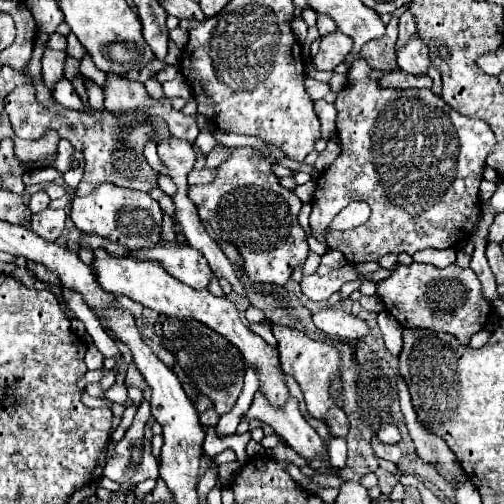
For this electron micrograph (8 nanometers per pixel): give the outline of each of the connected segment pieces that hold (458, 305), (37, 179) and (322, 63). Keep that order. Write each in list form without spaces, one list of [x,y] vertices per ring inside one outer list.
[[[424,263],[398,265],[388,279],[378,283],[376,293],[382,297],[386,311],[402,327],[448,331],[464,345],[470,343],[474,333],[484,329],[492,313],[492,305],[482,297],[482,285],[470,267],[462,269],[458,265],[448,265],[438,269]]]
[[[47,167],[43,169],[33,169],[27,171],[23,175],[23,183],[24,185],[31,186],[37,184],[44,184],[48,182],[53,182],[62,177],[62,173],[58,172],[57,170]]]
[[[340,31],[324,35],[320,39],[320,51],[314,57],[316,69],[320,71],[332,71],[338,63],[344,61],[344,57],[352,51],[352,39]]]

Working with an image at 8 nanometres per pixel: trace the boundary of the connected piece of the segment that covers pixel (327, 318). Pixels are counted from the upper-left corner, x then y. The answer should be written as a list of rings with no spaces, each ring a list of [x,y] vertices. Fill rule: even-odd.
[[[320,307],[312,313],[314,325],[330,335],[330,337],[340,337],[340,339],[360,339],[368,335],[368,325],[366,321],[338,309],[338,307]]]

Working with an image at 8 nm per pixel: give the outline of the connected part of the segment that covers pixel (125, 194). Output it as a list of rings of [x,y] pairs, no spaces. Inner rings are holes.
[[[110,183],[98,185],[92,193],[84,197],[74,197],[70,217],[74,225],[88,233],[88,235],[100,235],[108,237],[114,243],[122,243],[130,249],[142,249],[152,247],[160,241],[160,225],[162,225],[162,209],[158,201],[154,201],[148,193],[134,191],[134,189],[122,189]]]

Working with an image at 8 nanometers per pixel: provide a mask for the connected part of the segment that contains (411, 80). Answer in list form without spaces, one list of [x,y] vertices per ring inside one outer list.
[[[398,71],[398,73],[386,73],[382,79],[380,79],[380,85],[384,87],[398,87],[398,89],[408,89],[408,87],[432,87],[432,79],[428,75],[420,75],[420,77],[414,77],[410,73],[404,73],[404,71]]]

